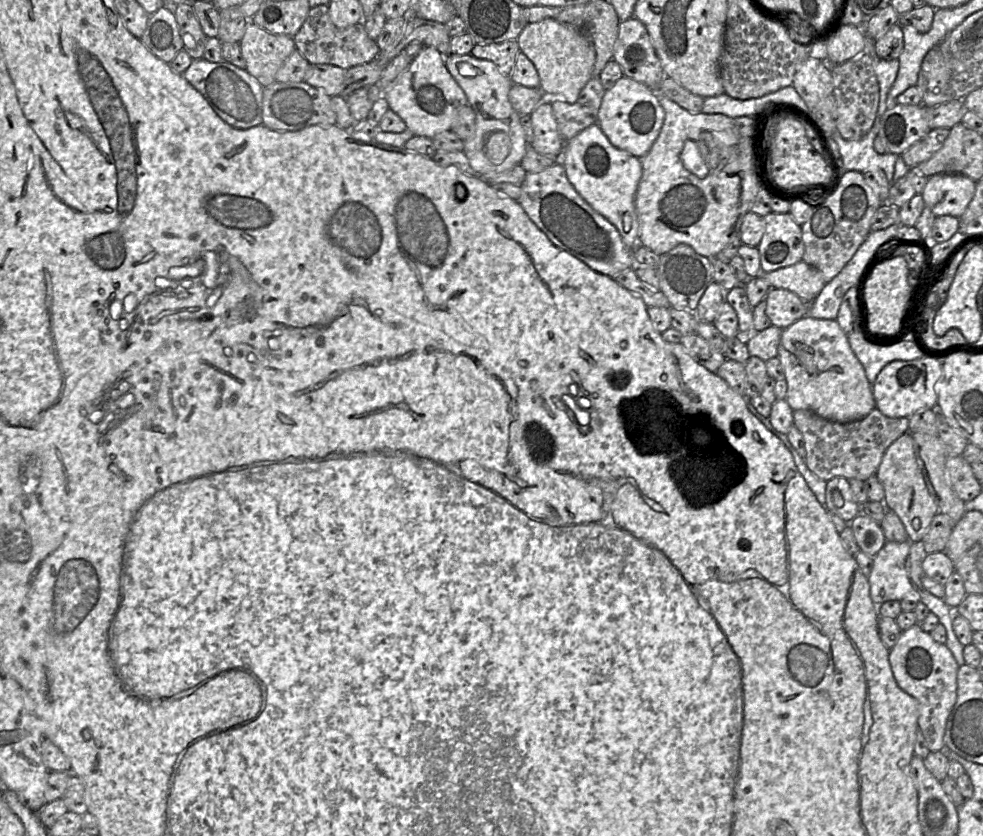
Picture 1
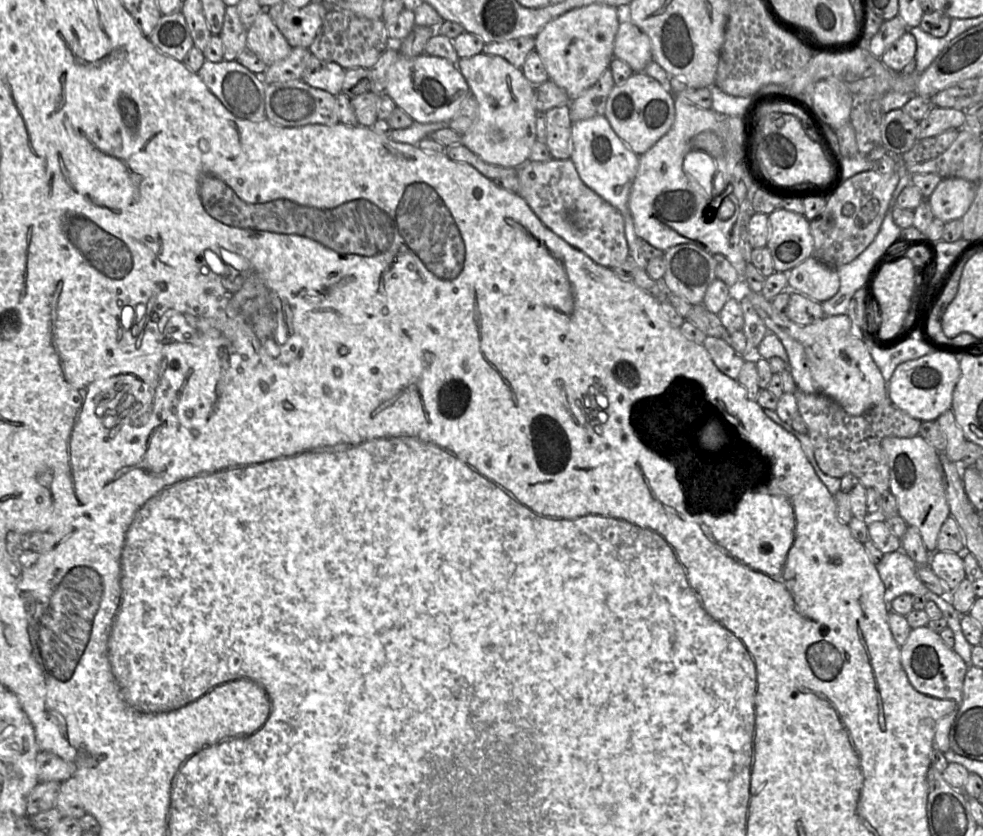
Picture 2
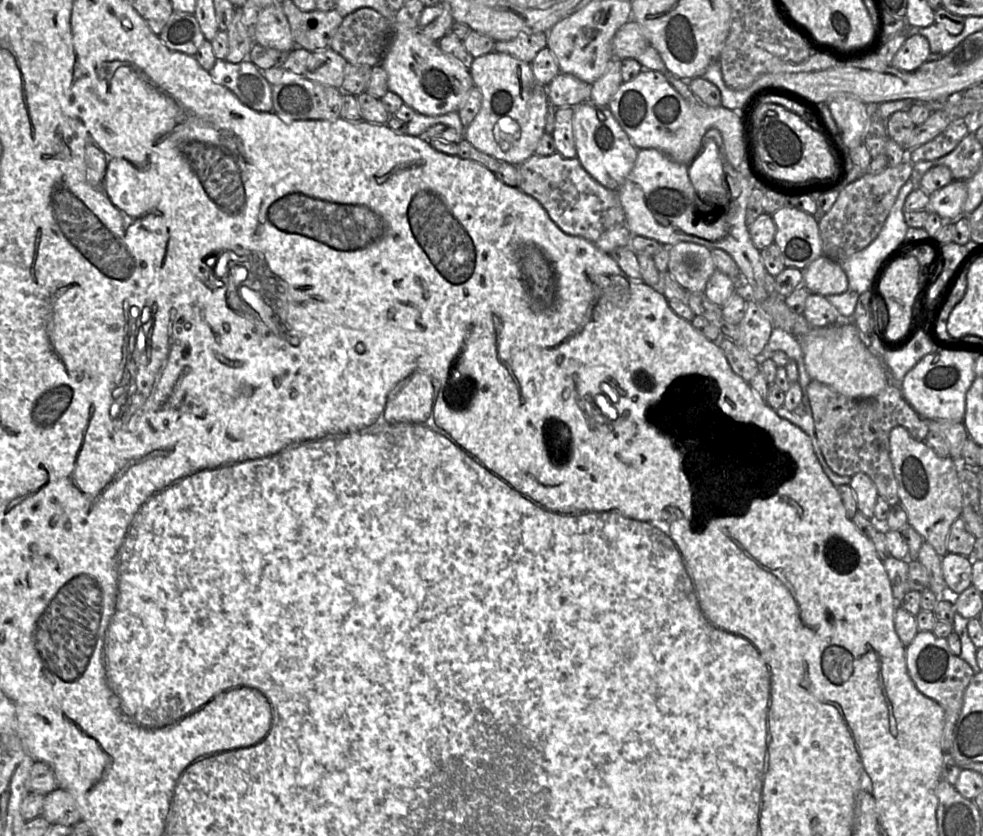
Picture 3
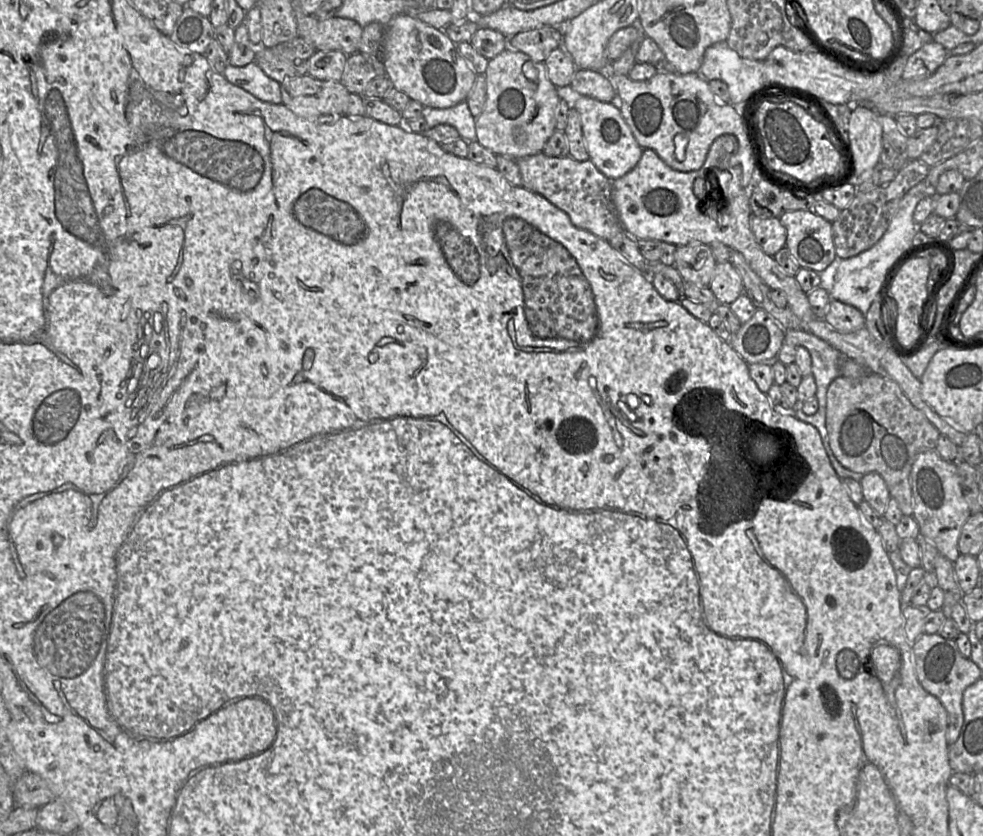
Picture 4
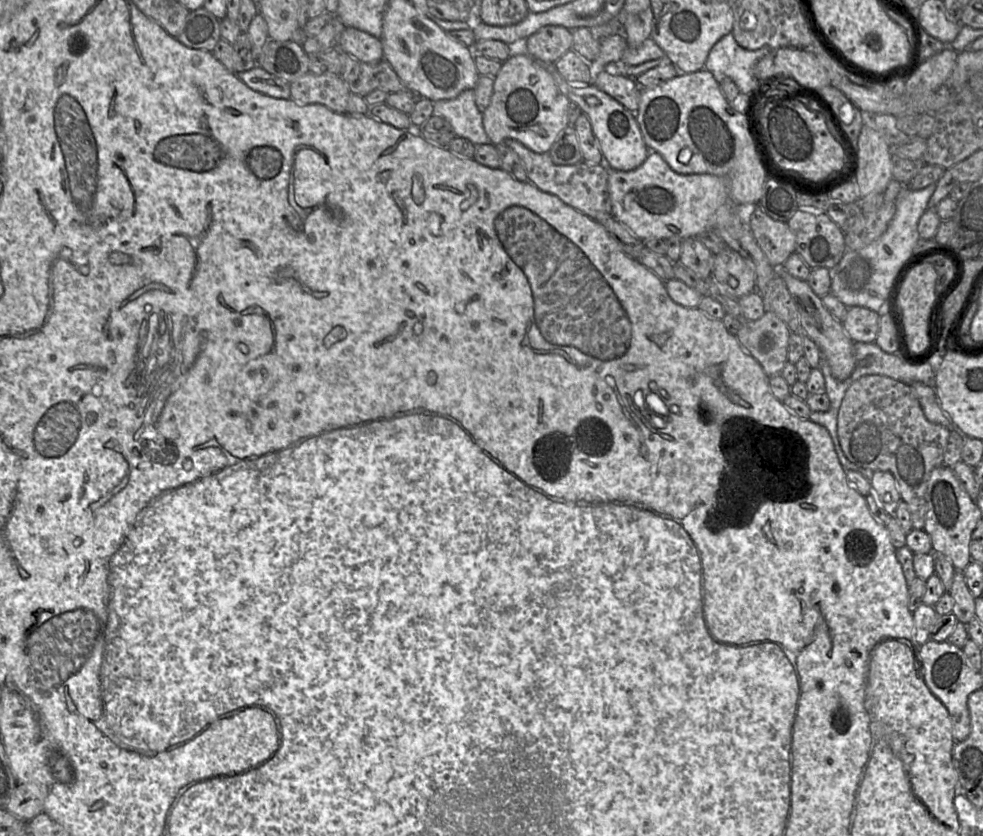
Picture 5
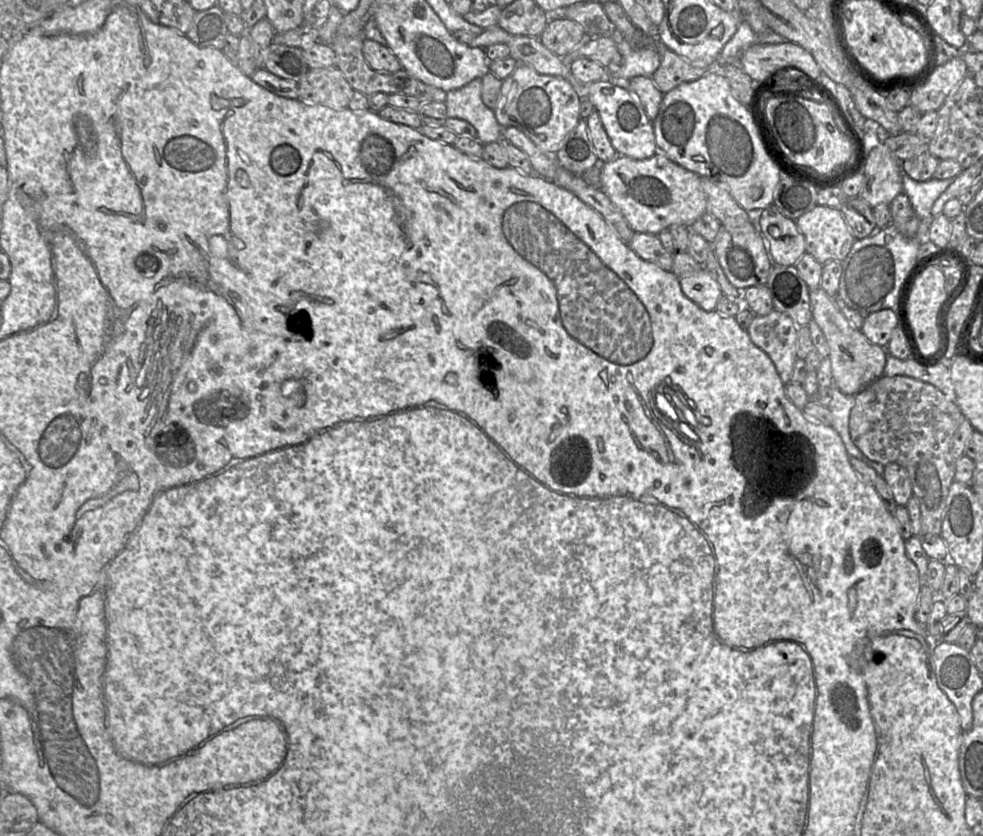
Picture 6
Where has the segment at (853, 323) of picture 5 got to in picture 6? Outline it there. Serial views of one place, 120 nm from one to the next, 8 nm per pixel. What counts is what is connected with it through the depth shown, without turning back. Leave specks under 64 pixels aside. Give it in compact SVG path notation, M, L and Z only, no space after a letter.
M883 309L865 317L860 330L870 342L885 348L897 327L904 333L899 310Z

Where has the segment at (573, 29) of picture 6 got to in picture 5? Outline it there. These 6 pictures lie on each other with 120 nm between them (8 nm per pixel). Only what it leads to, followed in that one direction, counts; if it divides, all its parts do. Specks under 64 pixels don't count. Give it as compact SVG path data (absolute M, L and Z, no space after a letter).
M547 25L525 39L527 53L540 63L555 63L572 50L572 30L558 25Z

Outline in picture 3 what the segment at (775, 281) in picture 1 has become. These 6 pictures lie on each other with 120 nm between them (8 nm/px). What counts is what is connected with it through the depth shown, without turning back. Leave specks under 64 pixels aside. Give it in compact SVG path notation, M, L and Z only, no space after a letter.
M826 256L810 263L803 272L803 285L811 294L828 296L846 291L848 279L840 264Z

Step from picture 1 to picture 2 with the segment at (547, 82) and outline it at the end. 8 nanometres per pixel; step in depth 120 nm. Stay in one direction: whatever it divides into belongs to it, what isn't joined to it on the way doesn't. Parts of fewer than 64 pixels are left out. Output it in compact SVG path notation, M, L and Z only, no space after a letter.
M590 4L553 19L535 36L534 50L539 54L549 80L563 88L570 101L580 97L609 68L614 58L614 40L621 21L620 9Z

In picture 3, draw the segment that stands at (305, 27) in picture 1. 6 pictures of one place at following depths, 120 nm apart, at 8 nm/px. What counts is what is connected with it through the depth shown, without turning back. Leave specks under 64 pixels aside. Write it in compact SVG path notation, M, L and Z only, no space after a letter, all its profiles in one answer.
M359 8L343 17L329 41L328 49L340 54L348 64L374 67L381 63L393 32L392 22L379 12L372 8Z

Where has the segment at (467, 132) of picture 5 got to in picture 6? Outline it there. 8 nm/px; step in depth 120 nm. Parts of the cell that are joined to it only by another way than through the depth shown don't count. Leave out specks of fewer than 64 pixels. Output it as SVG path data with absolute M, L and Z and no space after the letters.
M476 78L461 88L447 92L447 117L469 122L477 131L482 144L498 142L503 136L494 110L488 108L481 97L482 79Z

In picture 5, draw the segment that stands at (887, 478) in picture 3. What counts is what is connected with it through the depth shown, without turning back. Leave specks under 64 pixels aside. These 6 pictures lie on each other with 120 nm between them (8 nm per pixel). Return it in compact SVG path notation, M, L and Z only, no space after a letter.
M866 375L847 389L837 416L837 434L845 457L853 464L876 471L890 472L901 500L907 503L914 529L924 530L925 494L932 471L944 465L943 456L951 431L928 421L909 384L882 375Z

